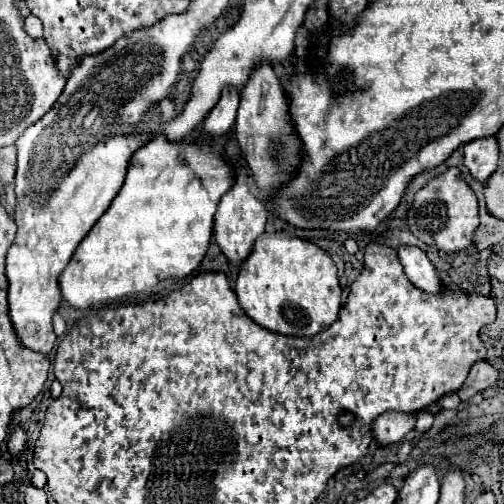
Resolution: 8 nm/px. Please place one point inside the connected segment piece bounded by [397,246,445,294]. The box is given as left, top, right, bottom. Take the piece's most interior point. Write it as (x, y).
(417, 266)

